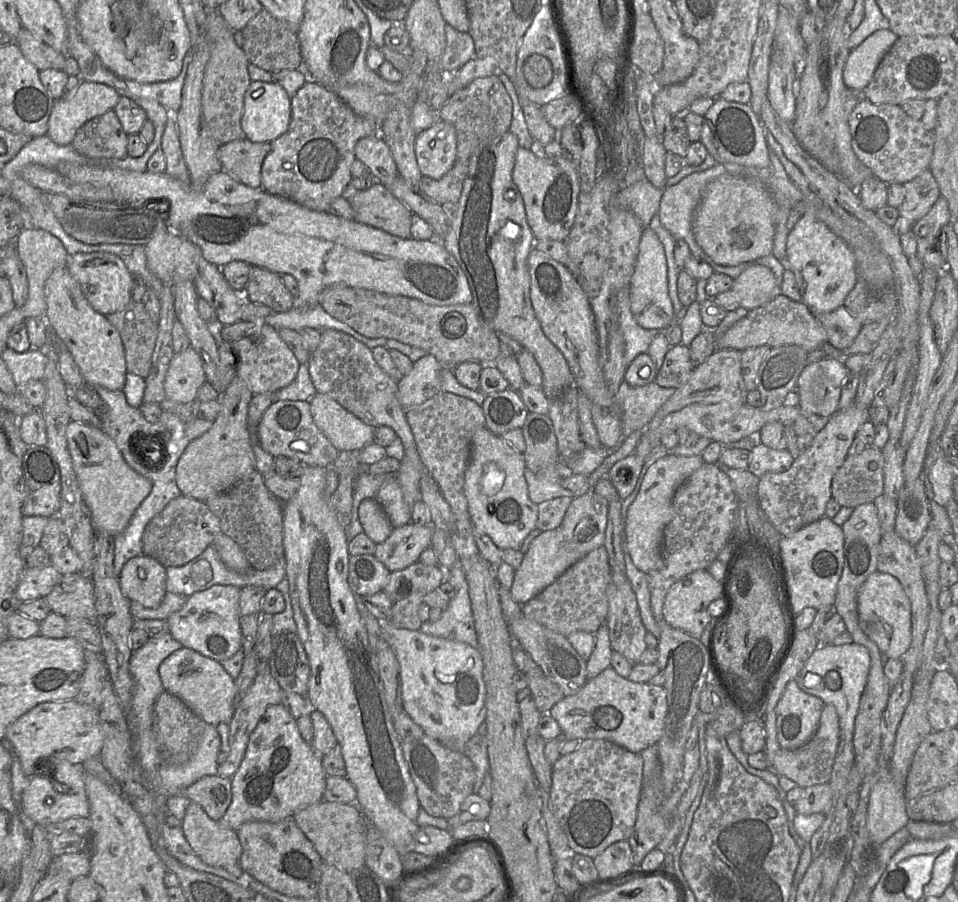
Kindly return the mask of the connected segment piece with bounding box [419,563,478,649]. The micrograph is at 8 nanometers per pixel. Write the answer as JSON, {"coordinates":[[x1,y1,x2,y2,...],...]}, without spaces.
{"coordinates":[[460,564,445,570,445,578,454,586,455,595,435,622,423,622,419,631,424,634,464,642,478,649,474,616,468,582]]}

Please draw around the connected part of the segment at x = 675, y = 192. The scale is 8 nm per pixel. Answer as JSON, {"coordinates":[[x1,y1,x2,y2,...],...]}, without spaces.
{"coordinates":[[716,163,716,165,710,169,691,173,686,177,684,177,677,184,664,188,663,194,660,200,658,216,663,227,666,230,668,230,675,239,683,239,688,244,691,255,694,255,706,261,715,272,728,275,733,280,735,280,744,270,753,266,752,262,757,261,757,259,744,262,736,266,721,266,715,263,703,251,703,249,696,242,696,239,693,233,694,214,701,202,706,186,721,175,730,175,732,177,736,177,734,175,727,173,723,164]]}

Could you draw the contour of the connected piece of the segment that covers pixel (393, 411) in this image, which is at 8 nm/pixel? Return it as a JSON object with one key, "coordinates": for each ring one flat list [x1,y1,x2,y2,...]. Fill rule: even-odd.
{"coordinates":[[333,329,322,330,320,334,320,343,318,347,310,353,308,361,309,374,317,393,322,393,331,397,346,410,371,427,388,426,393,429,402,442,404,455,420,470,421,477,428,476,429,472,421,459,412,431,406,419,406,409,400,404,397,398,397,382,379,367,373,358,372,350,351,335]]}

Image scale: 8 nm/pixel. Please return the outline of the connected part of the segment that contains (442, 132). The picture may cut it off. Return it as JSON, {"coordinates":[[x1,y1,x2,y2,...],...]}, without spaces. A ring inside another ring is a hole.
{"coordinates":[[443,119,416,135,415,155,422,176,442,178,455,164,456,153,456,130]]}

